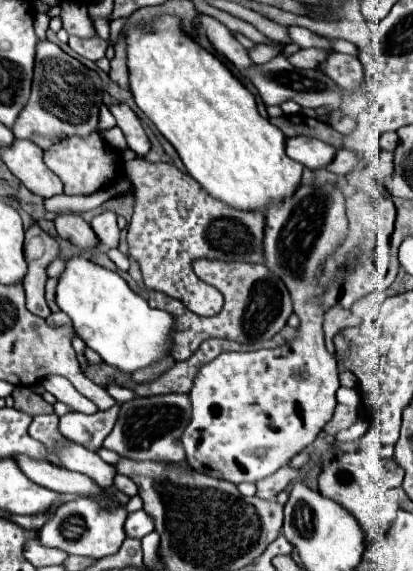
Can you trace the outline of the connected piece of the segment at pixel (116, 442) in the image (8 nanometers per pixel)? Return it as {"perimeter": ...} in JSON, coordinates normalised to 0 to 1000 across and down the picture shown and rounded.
{"perimeter":[[[392,690],[358,697],[324,697],[291,711],[286,739],[276,753],[252,771],[252,785],[281,792],[295,802],[315,806],[373,806],[373,809],[441,809],[446,788],[436,778],[436,764],[460,739],[460,701],[450,690]]]}

